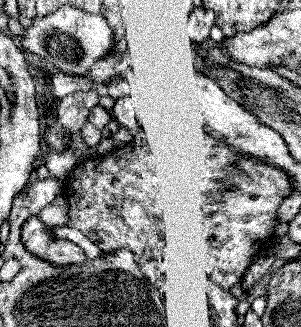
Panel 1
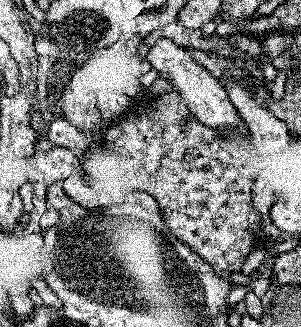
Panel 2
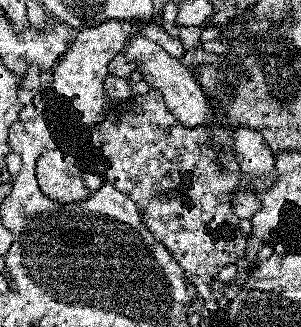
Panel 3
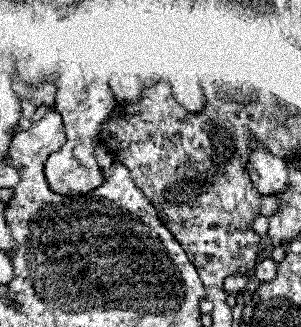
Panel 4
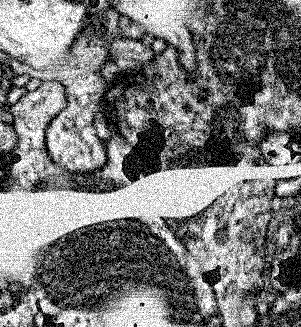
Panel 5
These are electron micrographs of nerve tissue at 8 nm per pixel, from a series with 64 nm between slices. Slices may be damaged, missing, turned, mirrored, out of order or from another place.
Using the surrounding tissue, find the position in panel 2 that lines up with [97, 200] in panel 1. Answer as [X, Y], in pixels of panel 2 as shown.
[133, 149]

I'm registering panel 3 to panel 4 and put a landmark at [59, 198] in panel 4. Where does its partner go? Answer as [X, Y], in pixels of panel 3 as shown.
[48, 199]

